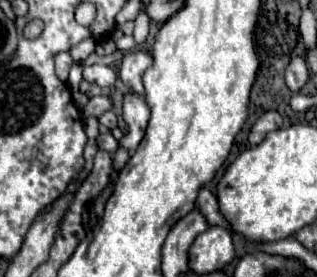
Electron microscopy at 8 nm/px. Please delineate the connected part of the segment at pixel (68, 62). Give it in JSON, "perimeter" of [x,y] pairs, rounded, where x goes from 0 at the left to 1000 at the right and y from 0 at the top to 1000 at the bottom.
{"perimeter":[[[183,191],[170,206],[170,227],[177,227],[177,271],[183,271],[183,285],[208,292],[215,285],[215,256],[221,256],[221,242],[233,227],[227,206],[221,206],[221,191]]]}

